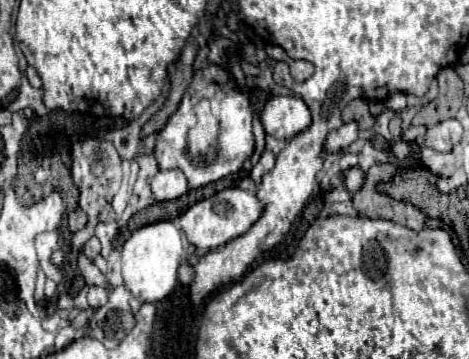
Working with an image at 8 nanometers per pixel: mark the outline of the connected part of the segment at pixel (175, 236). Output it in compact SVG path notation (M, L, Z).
M157 221L131 233L123 245L123 279L135 299L141 303L155 303L165 299L177 285L177 269L183 257L181 231L175 221Z

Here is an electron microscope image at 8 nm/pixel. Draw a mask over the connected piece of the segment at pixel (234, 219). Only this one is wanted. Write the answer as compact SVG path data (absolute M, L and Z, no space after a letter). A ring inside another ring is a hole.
M223 189L223 191L215 193L213 197L191 205L179 217L179 225L189 243L193 243L199 251L209 251L209 249L215 249L215 247L243 235L259 219L261 211L263 211L263 207L253 193L243 191L243 189Z

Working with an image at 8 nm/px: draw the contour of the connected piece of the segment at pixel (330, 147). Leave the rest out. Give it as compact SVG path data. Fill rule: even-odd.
M345 123L341 129L335 129L327 137L327 153L345 151L357 139L357 123Z

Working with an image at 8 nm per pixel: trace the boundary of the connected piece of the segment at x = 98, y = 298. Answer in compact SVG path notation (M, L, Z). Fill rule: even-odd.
M89 287L89 293L87 293L87 301L91 307L103 307L109 299L109 293L103 289L103 287Z

